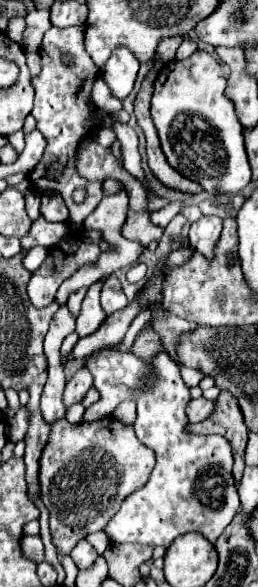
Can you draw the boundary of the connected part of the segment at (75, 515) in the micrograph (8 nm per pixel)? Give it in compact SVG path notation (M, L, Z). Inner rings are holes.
M116 417L70 425L58 419L50 427L48 443L40 457L40 497L50 511L50 535L56 551L68 555L90 533L102 531L124 499L142 489L154 469L154 453L142 445L132 425Z

